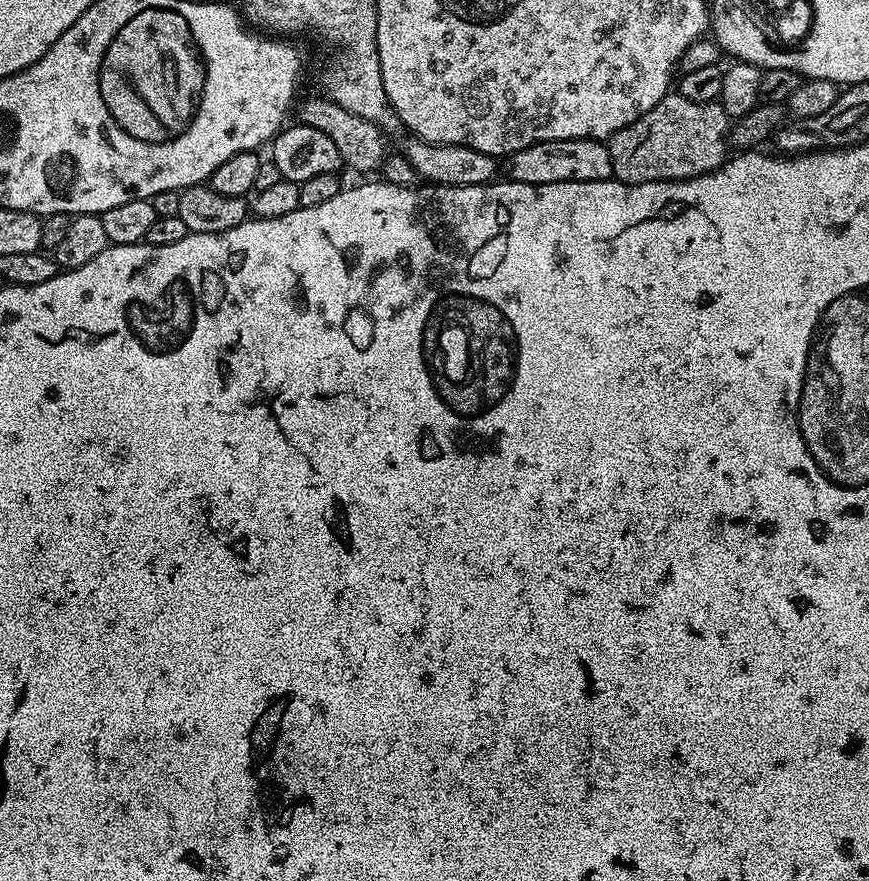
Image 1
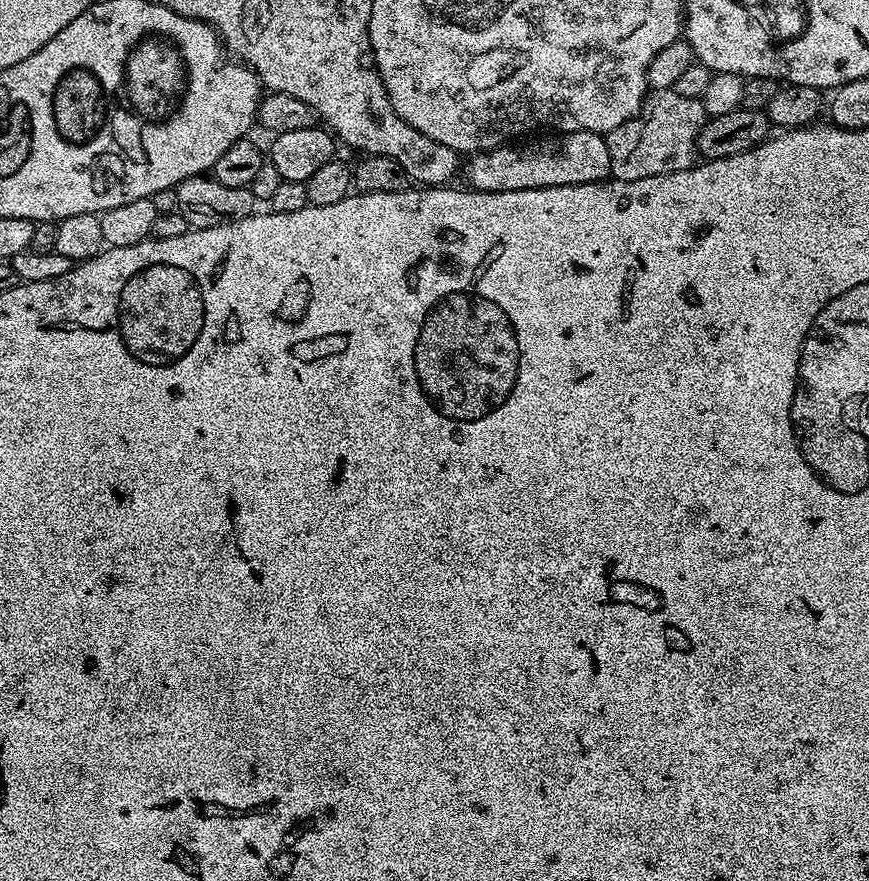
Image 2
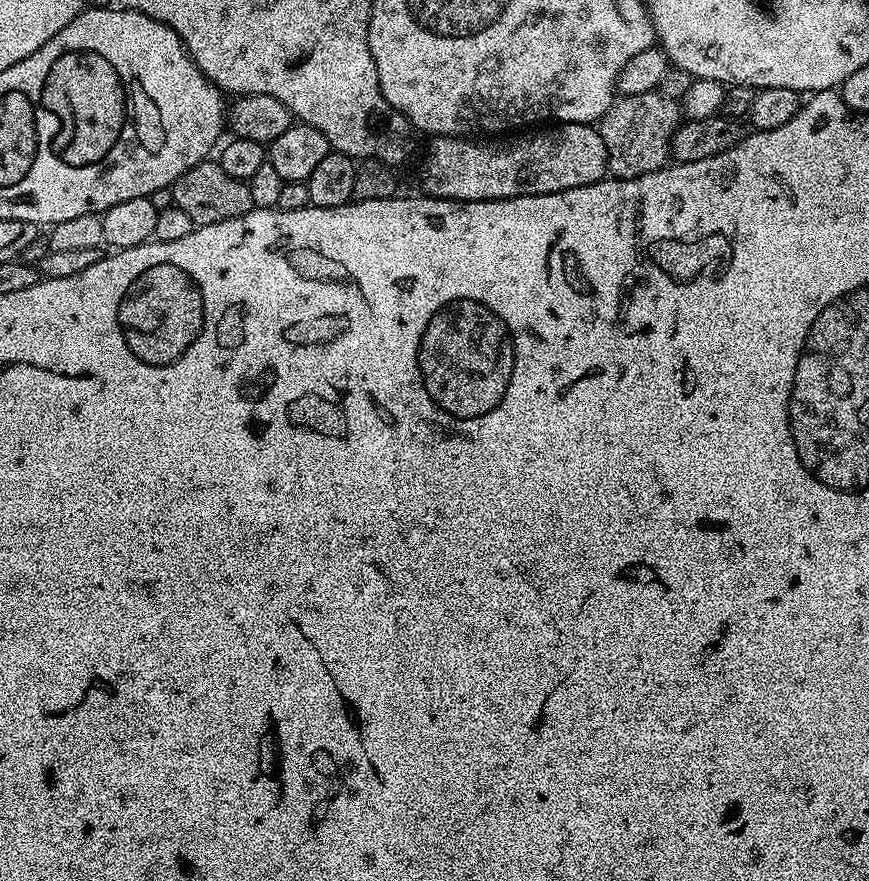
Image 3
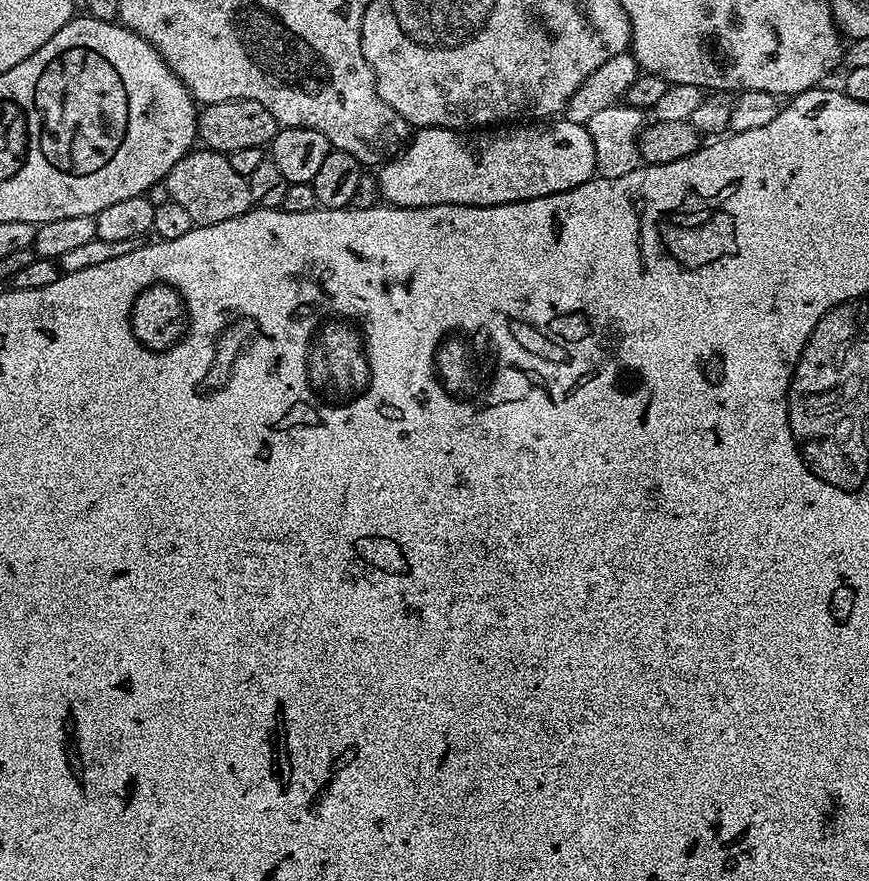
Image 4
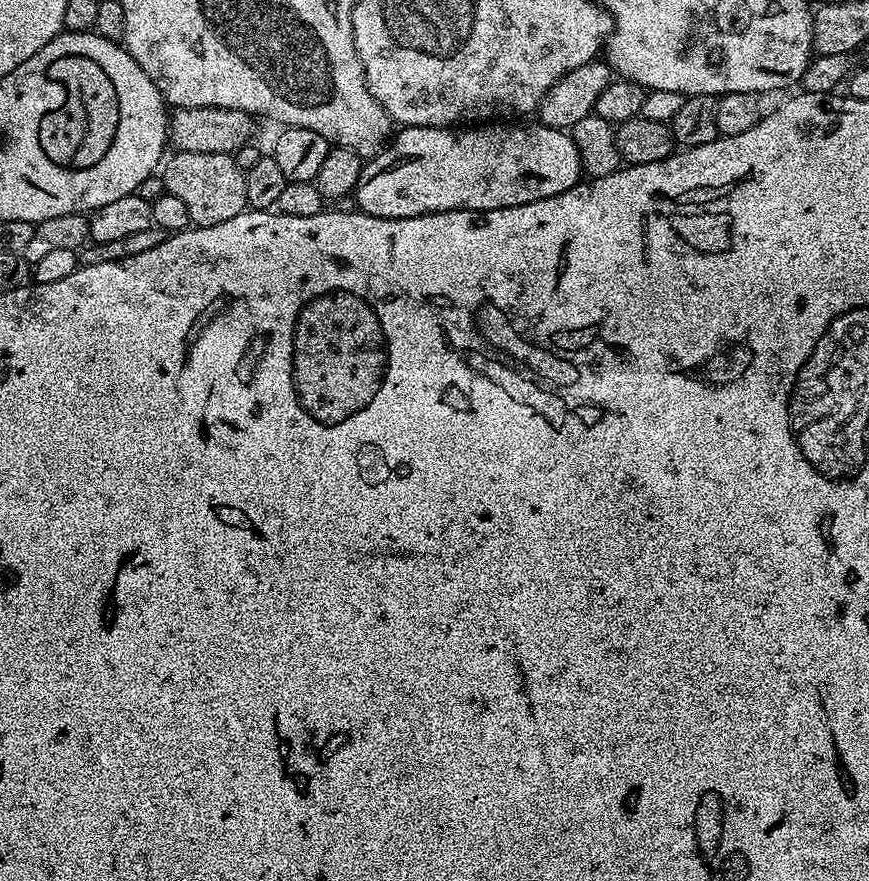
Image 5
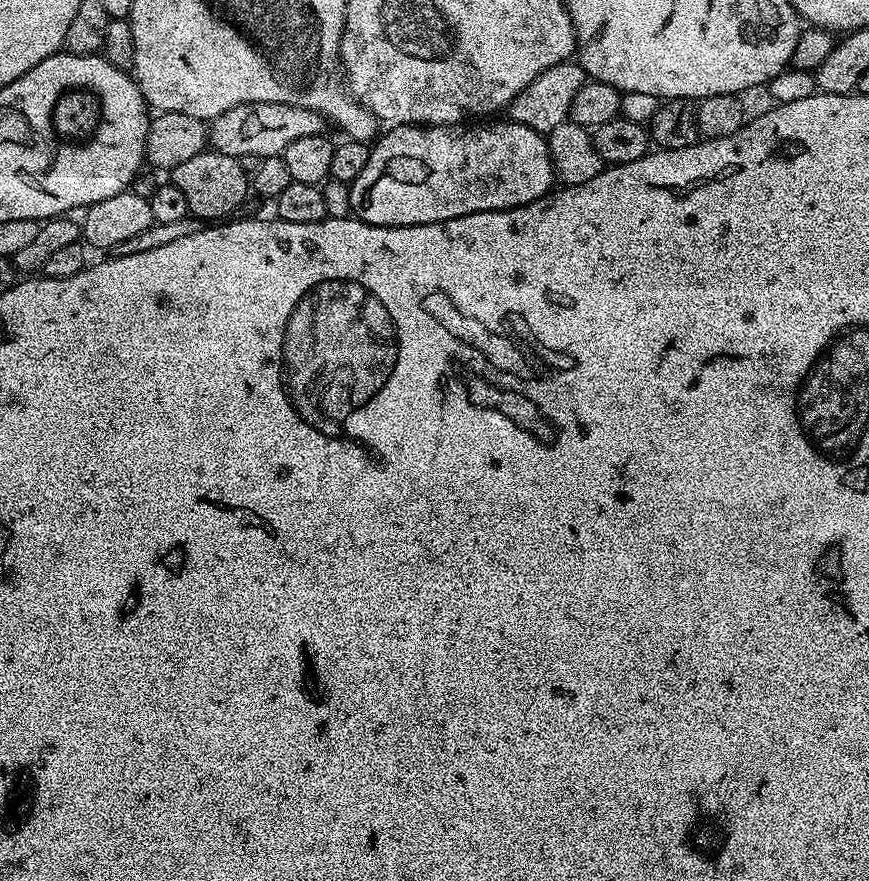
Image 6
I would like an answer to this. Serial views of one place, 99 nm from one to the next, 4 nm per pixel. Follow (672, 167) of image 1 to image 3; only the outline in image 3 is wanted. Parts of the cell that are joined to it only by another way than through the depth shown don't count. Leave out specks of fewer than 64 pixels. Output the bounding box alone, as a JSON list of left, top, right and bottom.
[598,92,682,180]

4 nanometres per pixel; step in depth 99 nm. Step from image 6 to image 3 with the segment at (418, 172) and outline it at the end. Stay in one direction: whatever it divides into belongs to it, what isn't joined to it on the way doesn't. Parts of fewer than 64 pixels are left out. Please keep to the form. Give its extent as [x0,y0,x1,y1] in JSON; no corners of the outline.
[423,124,609,200]

